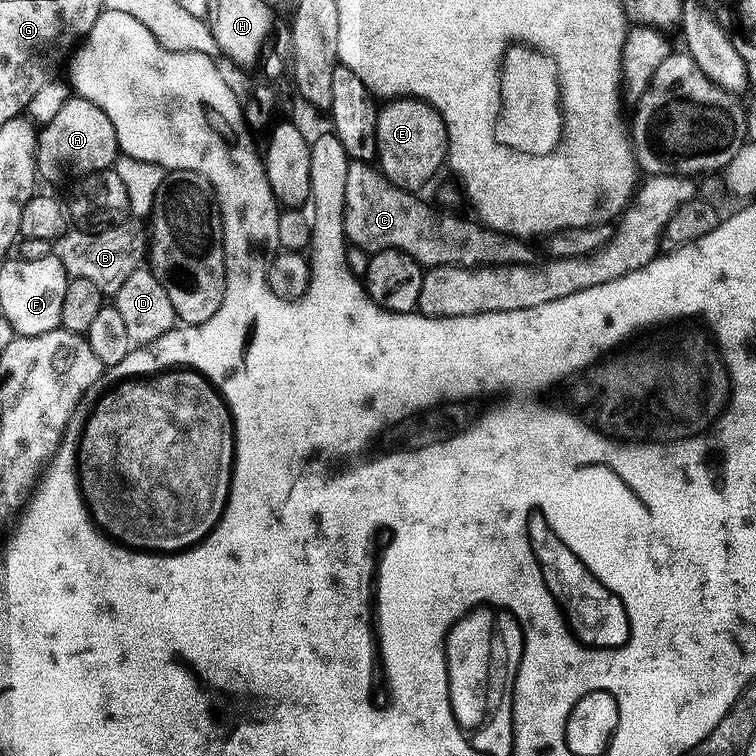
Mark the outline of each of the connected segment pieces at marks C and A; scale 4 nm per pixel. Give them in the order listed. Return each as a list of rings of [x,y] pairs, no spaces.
[[[349,159],[346,170],[346,202],[344,203],[344,239],[353,249],[361,248],[364,254],[381,252],[382,250],[402,250],[402,254],[410,254],[427,270],[442,267],[446,264],[461,265],[465,268],[475,268],[483,265],[488,256],[489,233],[475,219],[463,220],[460,216],[452,216],[451,211],[437,210],[431,203],[427,204],[415,192],[407,192],[391,182],[380,173],[379,167],[372,168],[367,159]]]
[[[69,95],[68,101],[50,118],[50,122],[39,129],[36,137],[36,170],[41,181],[56,180],[60,172],[69,168],[72,172],[87,174],[102,172],[115,165],[120,152],[114,125],[106,118],[106,110],[98,106],[87,95]]]

